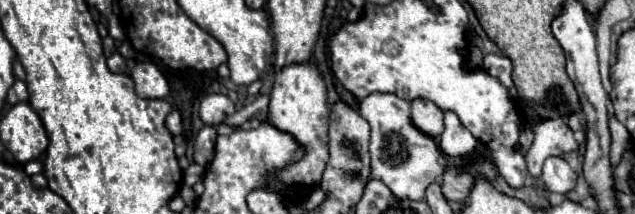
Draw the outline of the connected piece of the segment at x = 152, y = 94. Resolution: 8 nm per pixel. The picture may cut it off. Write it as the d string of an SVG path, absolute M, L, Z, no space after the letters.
M136 63L132 69L136 93L144 99L162 99L168 95L168 81L154 63Z

